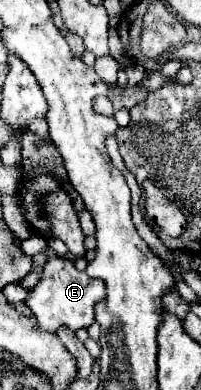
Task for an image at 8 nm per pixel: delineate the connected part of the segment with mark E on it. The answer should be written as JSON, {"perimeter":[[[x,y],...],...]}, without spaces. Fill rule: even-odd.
{"perimeter":[[[53,255],[53,257],[47,257],[43,271],[41,271],[41,279],[31,289],[25,303],[33,311],[37,325],[43,327],[43,331],[55,333],[63,325],[69,327],[71,331],[89,327],[95,321],[93,307],[99,299],[103,299],[103,281],[101,279],[89,277],[85,271],[77,271],[71,259]]]}

